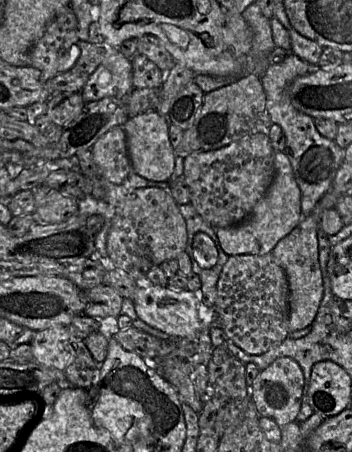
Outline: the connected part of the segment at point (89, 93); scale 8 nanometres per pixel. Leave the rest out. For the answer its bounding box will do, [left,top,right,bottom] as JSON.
[81,51,133,103]

